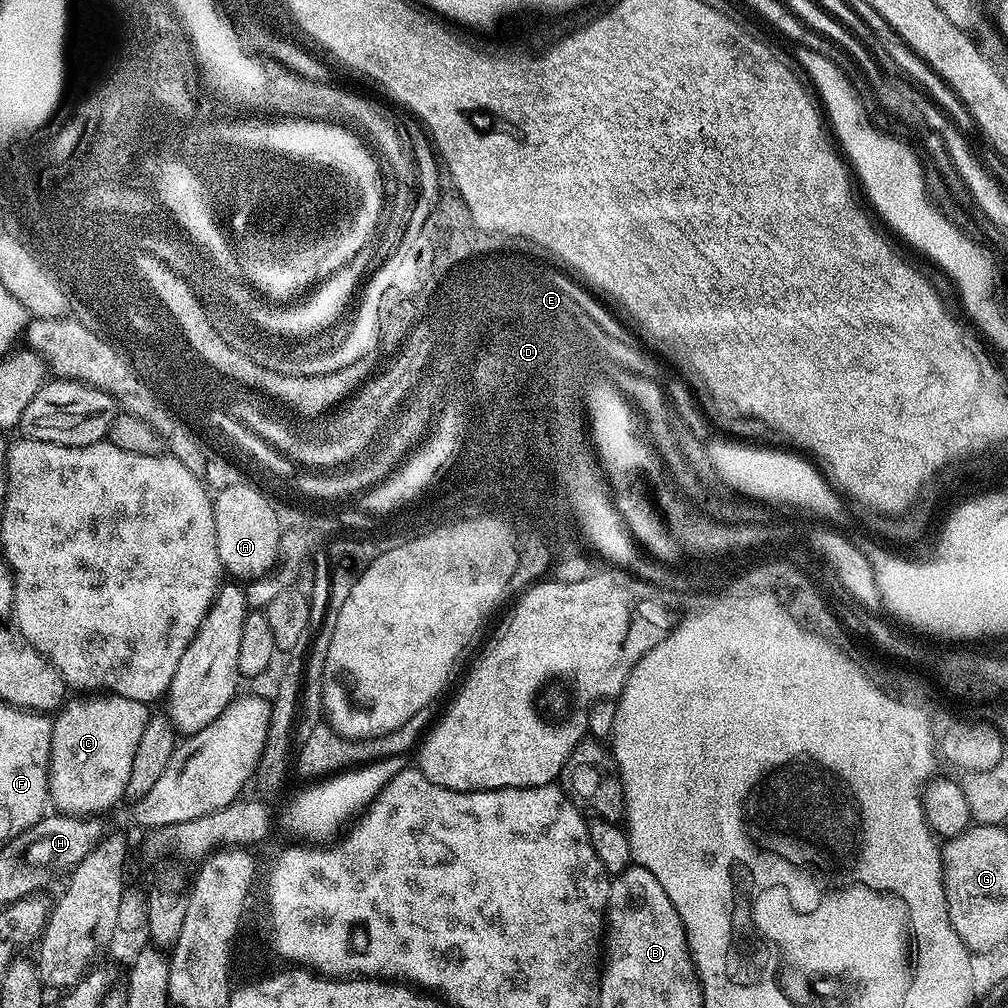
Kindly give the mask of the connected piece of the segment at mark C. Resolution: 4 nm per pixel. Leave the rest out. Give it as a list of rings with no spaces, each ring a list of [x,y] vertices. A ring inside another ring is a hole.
[[[88,694],[63,705],[52,734],[52,767],[48,794],[57,813],[95,817],[126,796],[134,750],[146,731],[149,705],[111,694]]]

